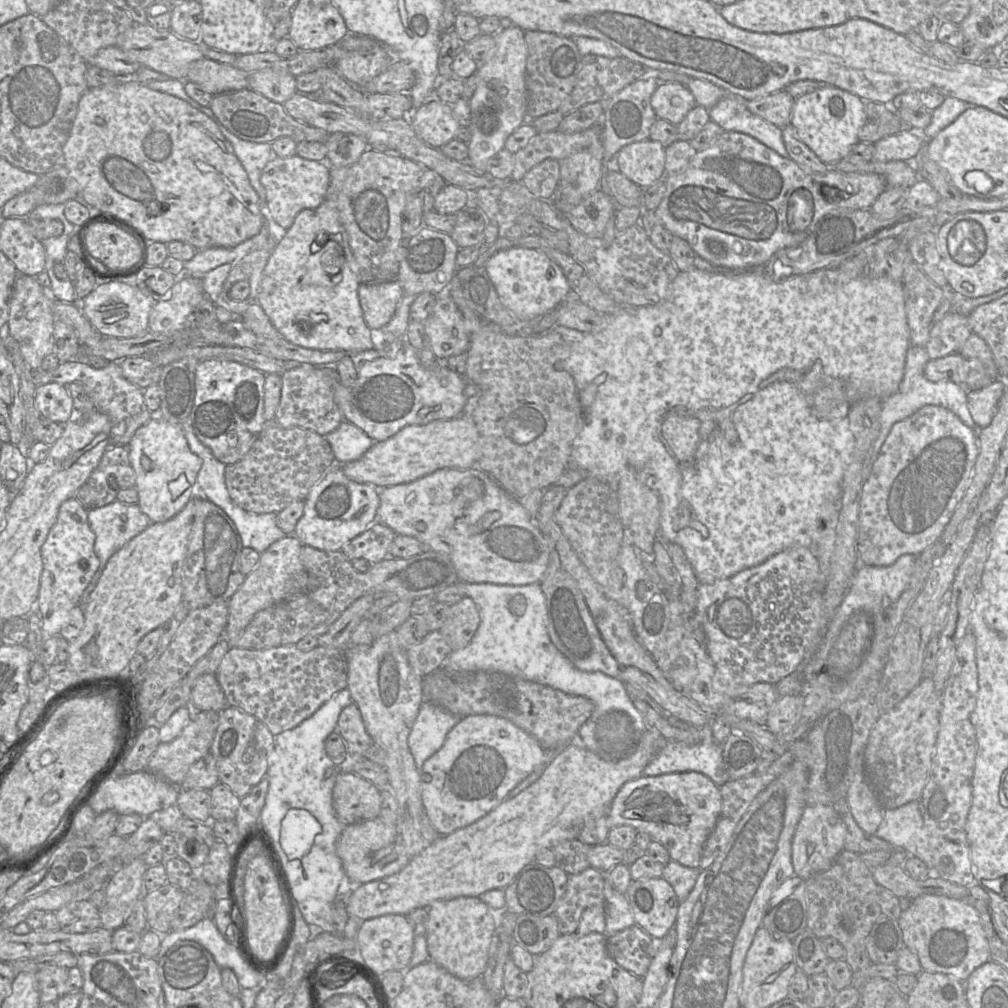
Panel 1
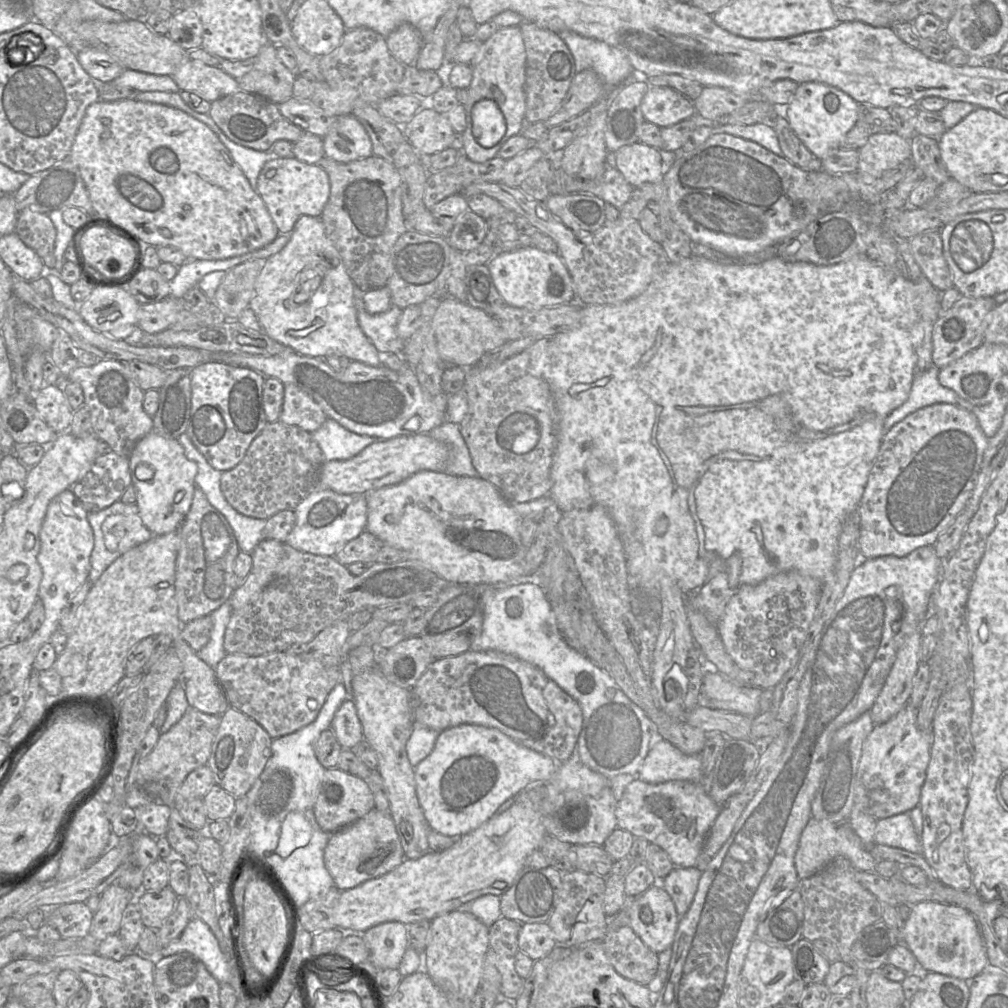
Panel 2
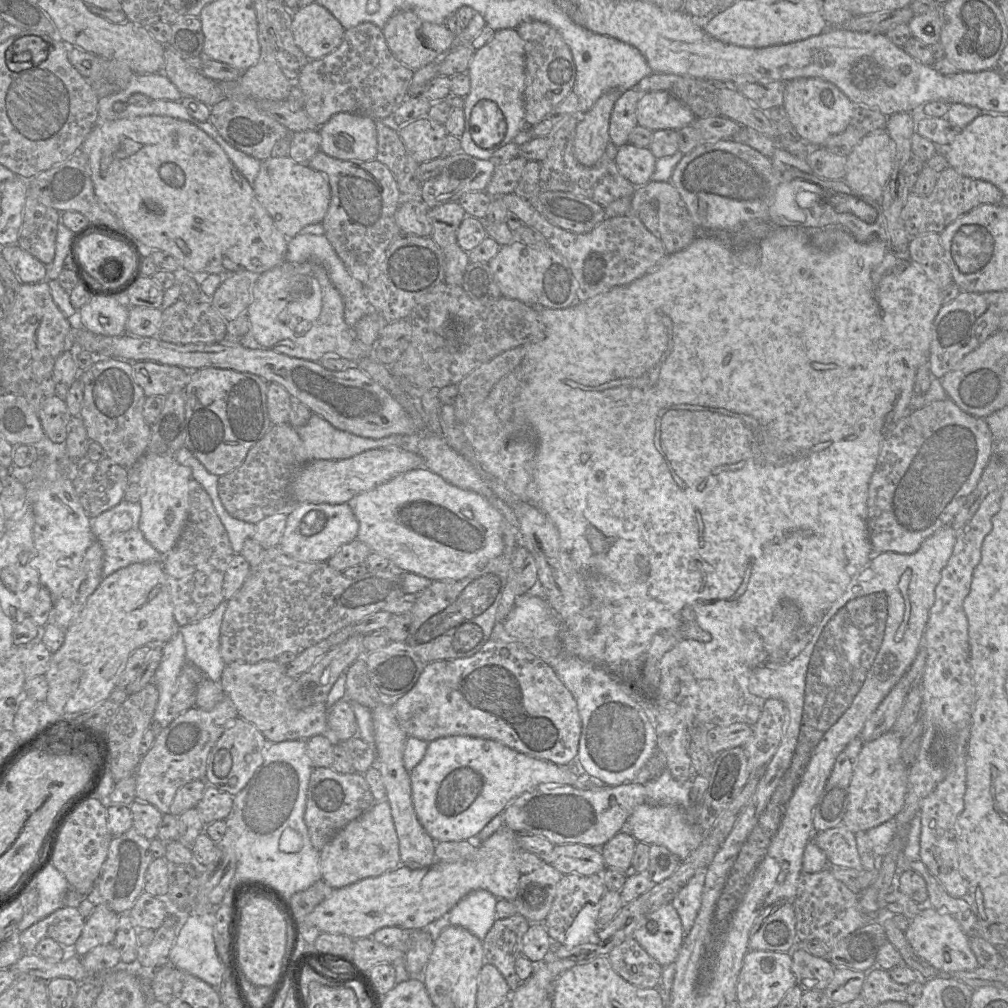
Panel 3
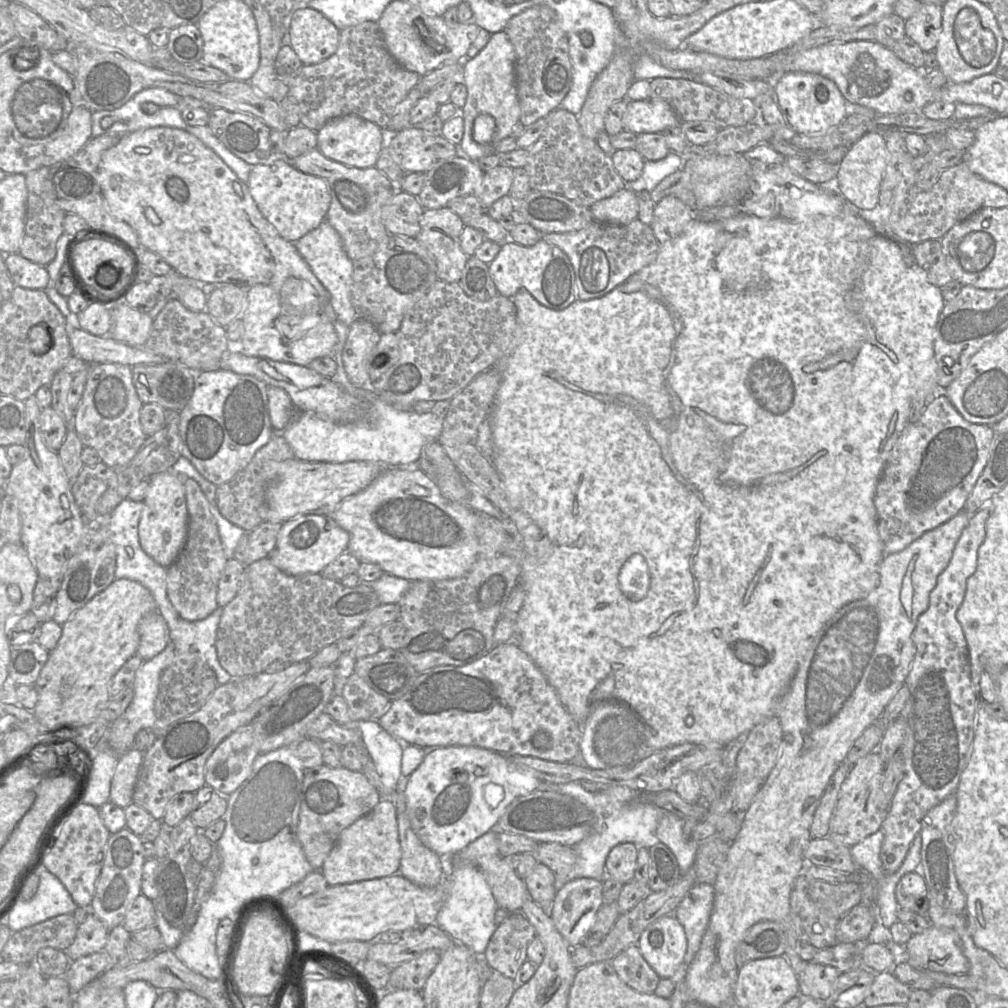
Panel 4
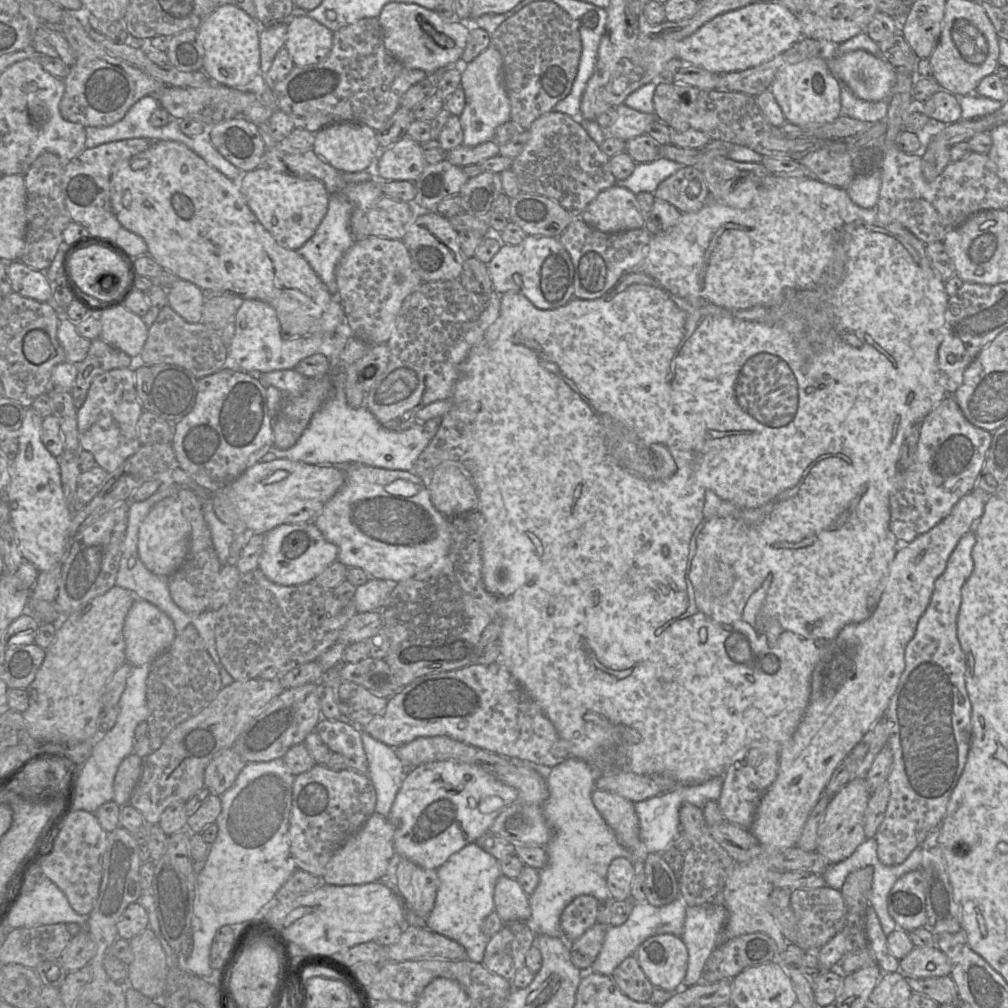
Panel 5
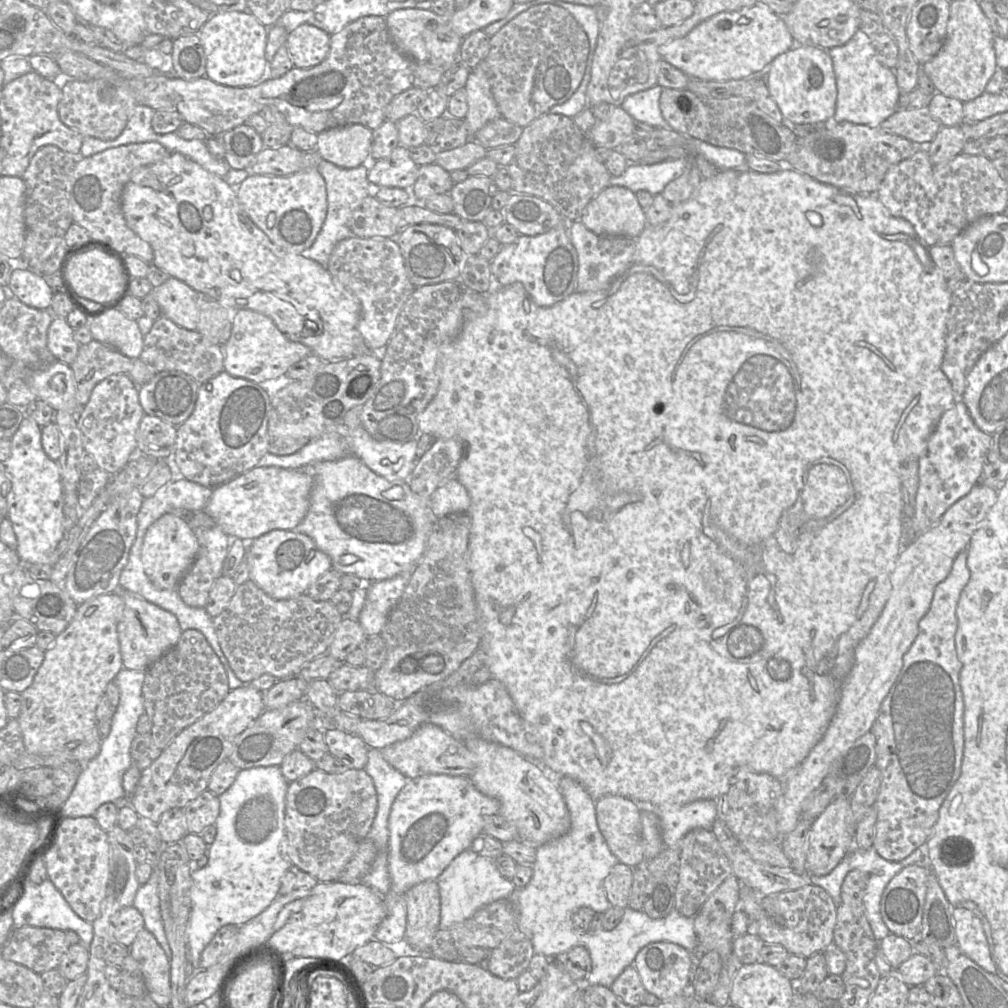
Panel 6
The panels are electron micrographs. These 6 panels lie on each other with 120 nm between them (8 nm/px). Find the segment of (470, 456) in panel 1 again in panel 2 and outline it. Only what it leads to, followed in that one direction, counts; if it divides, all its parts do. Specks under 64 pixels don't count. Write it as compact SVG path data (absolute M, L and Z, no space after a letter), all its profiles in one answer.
M428 433L378 440L351 459L326 461L321 467L315 489L332 490L345 495L364 494L398 484L420 471L442 472L448 456L448 447Z

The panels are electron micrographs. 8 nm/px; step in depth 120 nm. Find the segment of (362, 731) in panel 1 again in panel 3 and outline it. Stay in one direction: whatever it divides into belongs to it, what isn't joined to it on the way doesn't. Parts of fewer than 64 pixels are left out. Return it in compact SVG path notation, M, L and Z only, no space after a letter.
M348 699L339 700L327 709L328 731L336 742L342 742L358 735L358 724Z

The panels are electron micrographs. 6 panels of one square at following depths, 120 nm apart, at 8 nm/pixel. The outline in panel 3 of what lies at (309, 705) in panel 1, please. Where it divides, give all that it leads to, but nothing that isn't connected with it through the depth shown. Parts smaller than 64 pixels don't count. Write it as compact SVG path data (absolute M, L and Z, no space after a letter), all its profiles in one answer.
M263 660L226 664L219 683L225 696L233 702L238 716L255 725L269 743L307 740L315 735L329 734L326 703L317 703L304 709L290 705L289 691L294 680L287 674L286 666L276 660Z

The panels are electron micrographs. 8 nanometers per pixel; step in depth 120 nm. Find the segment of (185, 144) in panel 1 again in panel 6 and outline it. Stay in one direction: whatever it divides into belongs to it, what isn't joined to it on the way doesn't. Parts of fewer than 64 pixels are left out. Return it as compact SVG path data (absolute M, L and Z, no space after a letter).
M171 152L163 160L136 168L122 192L122 210L127 225L142 240L150 244L154 252L152 265L167 273L170 277L177 278L198 293L204 293L223 306L231 309L231 312L240 309L250 309L270 317L277 328L291 341L300 342L310 348L312 354L316 354L323 361L334 361L338 359L350 358L358 354L370 351L358 331L357 325L360 318L360 303L358 299L346 288L334 280L327 268L318 262L304 257L302 254L287 252L275 245L269 237L258 228L241 207L237 196L236 187L230 186L223 177L217 176L188 157Z

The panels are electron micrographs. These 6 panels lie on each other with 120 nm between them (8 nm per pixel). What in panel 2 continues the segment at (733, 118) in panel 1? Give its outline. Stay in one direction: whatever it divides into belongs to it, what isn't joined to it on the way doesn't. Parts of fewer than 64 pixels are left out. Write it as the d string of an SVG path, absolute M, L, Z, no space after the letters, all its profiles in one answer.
M772 123L714 124L714 132L719 131L753 141L778 156L783 156L776 132Z

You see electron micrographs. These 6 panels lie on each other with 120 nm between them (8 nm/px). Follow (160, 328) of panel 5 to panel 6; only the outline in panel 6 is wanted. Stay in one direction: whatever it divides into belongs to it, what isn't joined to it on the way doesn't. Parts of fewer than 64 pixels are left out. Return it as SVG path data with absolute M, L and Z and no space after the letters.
M164 315L154 321L151 330L144 336L139 359L157 372L181 371L198 383L203 383L224 370L223 347L216 340L209 340L198 330L183 328Z

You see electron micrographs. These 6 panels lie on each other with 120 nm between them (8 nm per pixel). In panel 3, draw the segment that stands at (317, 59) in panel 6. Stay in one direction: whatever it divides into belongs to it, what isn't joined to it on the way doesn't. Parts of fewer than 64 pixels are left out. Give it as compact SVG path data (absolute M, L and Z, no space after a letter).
M316 1L292 11L291 30L295 43L310 60L334 51L345 32L341 23Z

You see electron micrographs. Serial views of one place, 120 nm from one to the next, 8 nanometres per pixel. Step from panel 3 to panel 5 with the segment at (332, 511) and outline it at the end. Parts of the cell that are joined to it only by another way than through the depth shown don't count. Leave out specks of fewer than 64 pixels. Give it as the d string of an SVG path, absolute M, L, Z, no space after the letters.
M313 522L282 524L265 534L259 569L273 583L295 586L314 580L338 558L338 547L327 541Z

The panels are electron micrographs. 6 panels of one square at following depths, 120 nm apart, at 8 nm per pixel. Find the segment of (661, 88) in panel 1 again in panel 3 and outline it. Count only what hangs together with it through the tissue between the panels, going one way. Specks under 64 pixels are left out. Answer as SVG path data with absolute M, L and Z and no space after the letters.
M648 91L637 103L638 125L651 131L679 130L695 120L692 111L672 94L665 91Z

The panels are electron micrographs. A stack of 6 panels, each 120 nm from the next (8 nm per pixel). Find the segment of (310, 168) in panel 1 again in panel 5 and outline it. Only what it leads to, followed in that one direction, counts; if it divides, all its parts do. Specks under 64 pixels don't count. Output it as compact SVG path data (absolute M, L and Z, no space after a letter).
M259 166L243 172L238 184L259 222L286 249L297 251L302 247L315 234L328 209L330 194L317 179L303 179Z

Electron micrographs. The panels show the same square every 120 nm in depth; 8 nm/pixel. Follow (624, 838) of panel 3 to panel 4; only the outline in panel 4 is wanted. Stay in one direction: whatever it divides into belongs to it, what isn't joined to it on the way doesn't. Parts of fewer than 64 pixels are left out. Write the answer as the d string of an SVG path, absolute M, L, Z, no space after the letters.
M630 842L614 846L608 854L606 877L625 885L634 879L638 847Z

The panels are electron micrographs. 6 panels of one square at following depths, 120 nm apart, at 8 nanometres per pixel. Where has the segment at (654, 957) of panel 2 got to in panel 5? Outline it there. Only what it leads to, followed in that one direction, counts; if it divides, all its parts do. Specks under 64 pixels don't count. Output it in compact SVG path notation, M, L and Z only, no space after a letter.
M636 955L625 958L613 971L612 978L626 996L637 1002L649 1002L653 984L641 969Z

